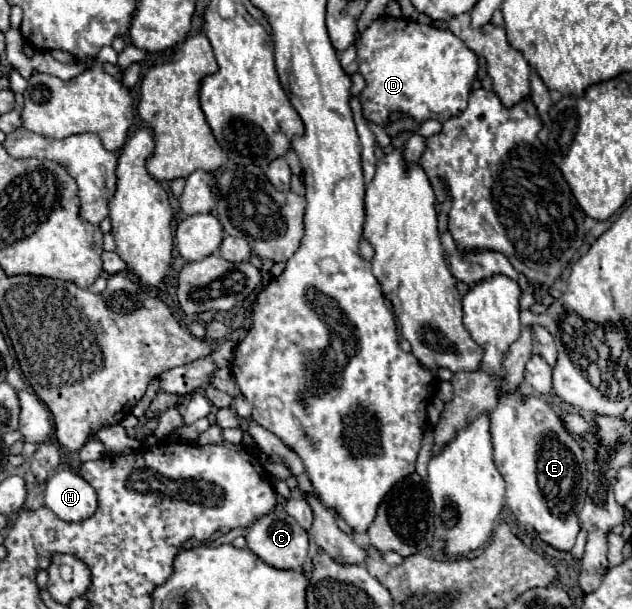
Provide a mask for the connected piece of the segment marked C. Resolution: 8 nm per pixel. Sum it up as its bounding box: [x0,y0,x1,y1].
[246,509,308,571]

